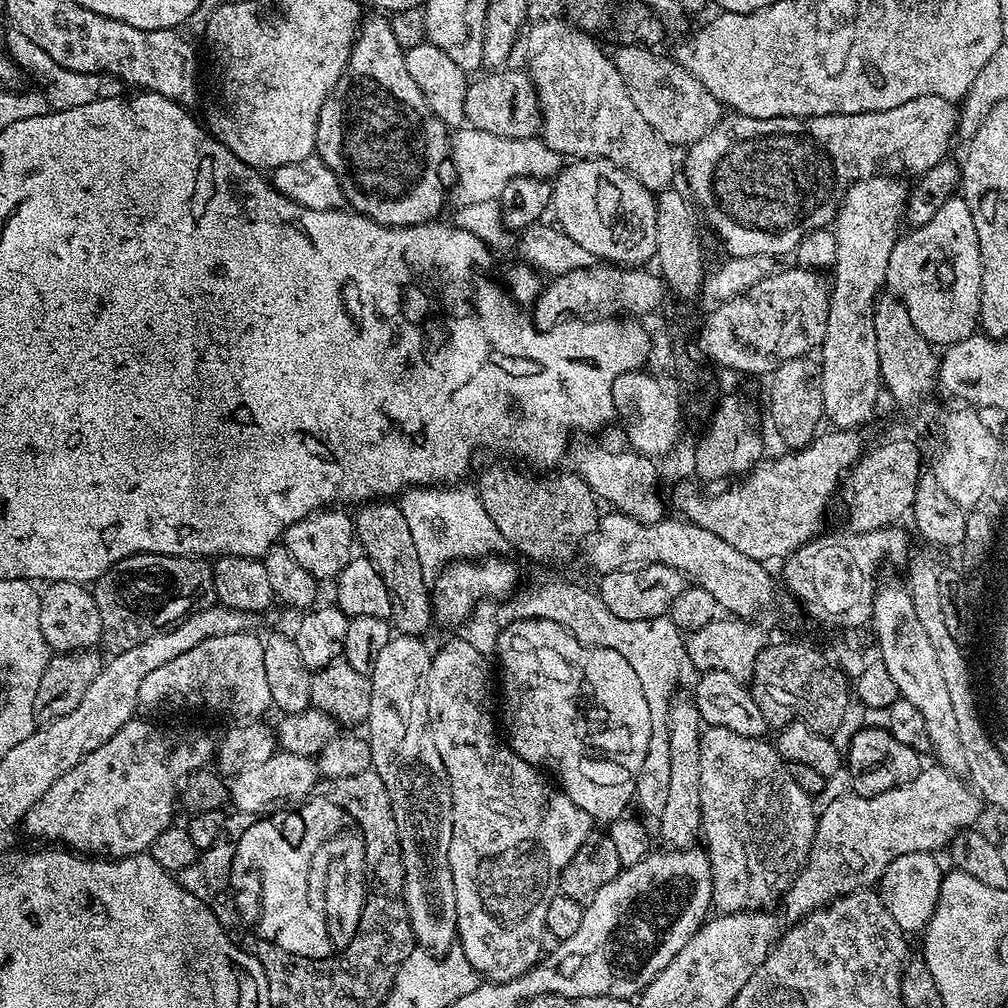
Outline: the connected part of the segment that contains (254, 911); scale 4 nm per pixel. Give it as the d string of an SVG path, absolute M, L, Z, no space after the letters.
M313 795L307 801L309 804L301 810L300 820L296 816L288 817L284 812L273 811L271 813L273 816L269 820L260 820L264 818L253 819L252 824L246 826L234 838L232 858L228 864L227 893L233 912L236 912L237 927L240 930L243 929L238 938L241 945L245 944L247 940L264 940L264 944L270 944L270 946L280 949L285 955L302 958L302 956L320 956L320 954L324 954L324 958L328 958L328 956L338 956L342 950L346 950L350 944L355 943L356 936L360 933L364 913L367 911L366 886L364 885L366 842L362 838L362 826L358 826L354 814L350 814L350 806L347 802L341 803L339 799L337 799L338 801L331 800L328 796L315 796Z

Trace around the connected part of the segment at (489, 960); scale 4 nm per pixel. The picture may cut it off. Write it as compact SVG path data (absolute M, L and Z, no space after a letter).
M466 638L460 640L448 640L440 649L435 649L430 674L428 675L428 725L430 726L430 738L434 738L434 747L442 757L442 766L448 782L448 794L452 802L452 829L450 830L450 870L454 878L454 902L456 903L456 935L458 946L466 954L470 966L485 981L499 982L501 980L513 980L529 972L535 964L540 963L542 953L545 951L544 940L546 941L546 910L550 906L550 898L558 895L560 887L560 872L574 858L578 846L586 842L586 838L593 835L594 821L586 810L574 806L574 802L555 783L547 784L544 781L545 773L537 765L528 764L524 759L512 751L511 747L496 733L498 720L492 717L492 684L494 688L494 676L488 673L489 657L483 652L474 650Z

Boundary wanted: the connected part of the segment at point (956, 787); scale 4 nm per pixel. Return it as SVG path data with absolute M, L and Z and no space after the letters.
M921 767L914 782L901 788L873 796L847 794L830 801L824 812L822 808L808 859L782 896L782 904L788 907L792 918L823 908L845 892L875 885L894 858L914 852L935 853L957 832L975 825L972 823L980 816L981 797L953 772L931 767Z

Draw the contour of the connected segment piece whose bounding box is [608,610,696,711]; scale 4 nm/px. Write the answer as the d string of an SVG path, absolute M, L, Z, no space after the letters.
M608 610L608 648L632 668L631 675L641 683L647 706L653 711L667 709L675 697L678 682L689 683L696 674L683 633L666 614L650 619L626 619Z

